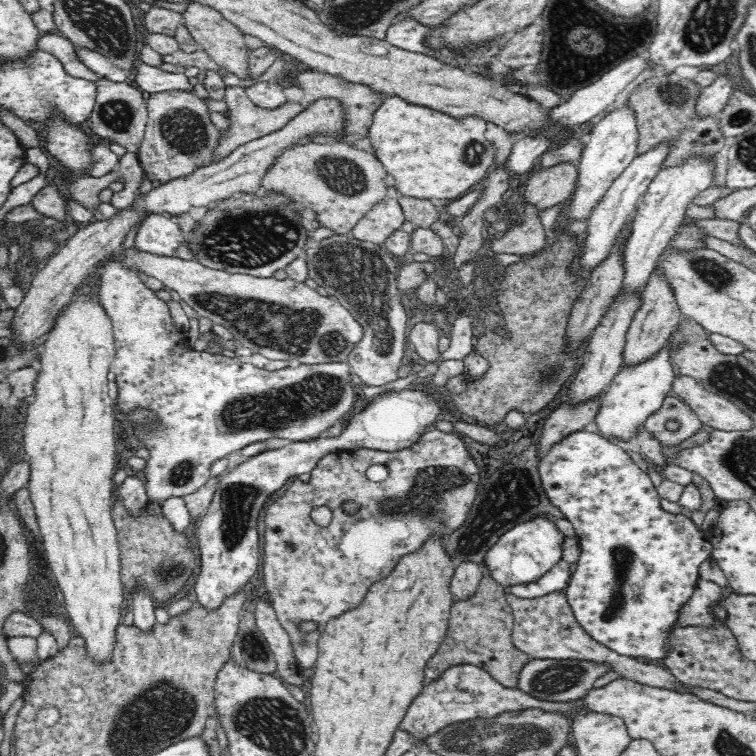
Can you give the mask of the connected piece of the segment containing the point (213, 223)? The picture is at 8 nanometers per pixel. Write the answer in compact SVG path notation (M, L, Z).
M274 189L264 195L238 193L207 206L196 228L182 234L182 243L190 250L191 260L206 268L270 278L277 270L285 270L290 262L304 256L302 252L310 233L300 216L303 207Z

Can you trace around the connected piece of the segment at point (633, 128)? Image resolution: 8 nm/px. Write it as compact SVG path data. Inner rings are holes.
M628 99L620 106L608 111L593 127L586 131L585 147L578 160L579 180L570 199L570 212L565 226L574 220L585 220L596 202L602 200L612 182L618 179L623 170L632 162L638 150L638 123L636 111L628 105Z

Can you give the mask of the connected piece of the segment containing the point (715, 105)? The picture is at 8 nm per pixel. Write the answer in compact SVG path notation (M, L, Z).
M718 77L710 86L700 89L696 98L696 116L698 118L716 116L728 102L734 88L736 87L731 78Z

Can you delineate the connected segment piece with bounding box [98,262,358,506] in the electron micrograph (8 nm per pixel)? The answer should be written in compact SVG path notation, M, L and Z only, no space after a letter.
M106 262L106 266L102 268L102 278L100 278L100 301L102 301L102 307L106 309L106 313L110 315L113 324L113 337L115 348L115 359L112 361L110 371L116 375L115 382L120 388L120 400L118 402L118 408L120 408L121 414L126 414L134 408L150 408L153 412L156 412L159 417L158 422L152 422L154 424L165 424L165 427L159 427L158 430L152 433L146 433L139 429L134 432L138 440L140 440L146 449L150 451L151 457L147 460L146 466L143 470L144 477L143 483L146 491L146 501L148 504L160 505L170 498L184 498L188 494L192 494L195 490L198 490L208 479L210 479L209 466L217 461L219 458L224 458L227 454L241 450L242 448L256 442L268 440L270 438L283 439L284 443L290 441L302 442L306 438L312 438L316 440L323 436L324 430L328 430L336 421L340 418L345 418L350 412L356 402L356 396L358 396L358 389L352 384L352 374L349 362L327 362L322 365L299 365L297 363L290 367L276 370L266 371L253 366L249 359L243 359L237 357L229 358L225 355L212 356L206 352L196 352L186 343L186 336L189 335L187 330L180 331L175 329L172 324L172 318L168 311L166 301L160 299L156 292L148 289L138 278L138 274L130 272L127 268L122 268L119 262Z

